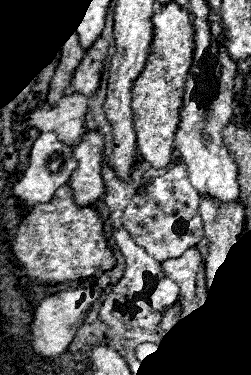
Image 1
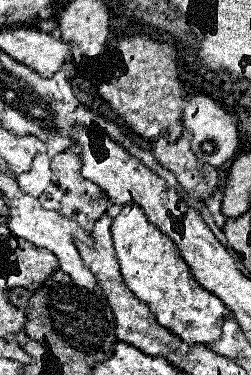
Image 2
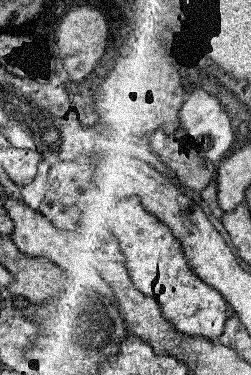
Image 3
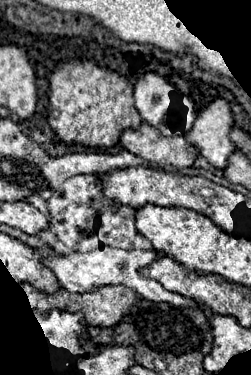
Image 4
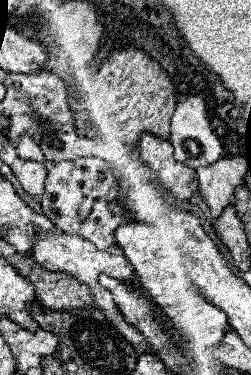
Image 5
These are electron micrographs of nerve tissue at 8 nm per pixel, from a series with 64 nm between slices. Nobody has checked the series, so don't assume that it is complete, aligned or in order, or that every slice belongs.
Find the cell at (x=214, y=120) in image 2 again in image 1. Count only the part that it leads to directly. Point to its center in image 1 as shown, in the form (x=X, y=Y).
(x=51, y=161)

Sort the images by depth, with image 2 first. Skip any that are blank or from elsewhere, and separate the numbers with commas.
2, 3, 4, 5, 1

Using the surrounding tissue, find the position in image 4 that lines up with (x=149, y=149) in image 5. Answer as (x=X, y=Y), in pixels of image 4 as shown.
(x=131, y=145)

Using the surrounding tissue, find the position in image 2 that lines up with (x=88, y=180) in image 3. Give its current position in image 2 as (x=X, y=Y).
(x=86, y=172)

